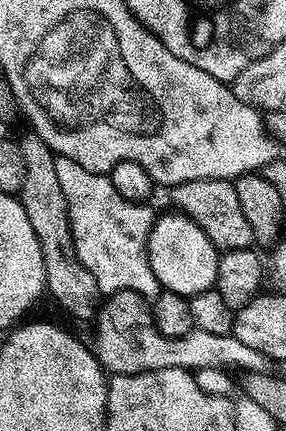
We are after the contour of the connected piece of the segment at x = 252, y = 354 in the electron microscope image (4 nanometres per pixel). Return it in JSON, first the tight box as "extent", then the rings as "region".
{"extent":[94,290,269,376],"region":[[[121,290],[102,301],[97,319],[94,321],[94,351],[100,364],[108,373],[116,376],[132,376],[142,372],[156,372],[170,368],[194,370],[197,368],[240,368],[243,374],[266,373],[269,361],[257,350],[237,342],[234,334],[222,332],[191,332],[181,338],[165,338],[157,330],[155,320],[151,317],[148,301],[136,292]]]}

